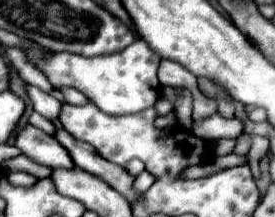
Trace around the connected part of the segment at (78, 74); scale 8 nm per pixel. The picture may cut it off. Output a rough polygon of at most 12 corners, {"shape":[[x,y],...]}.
{"shape":[[135,39],[81,57],[21,47],[49,83],[75,87],[109,115],[161,97],[161,57]]}

